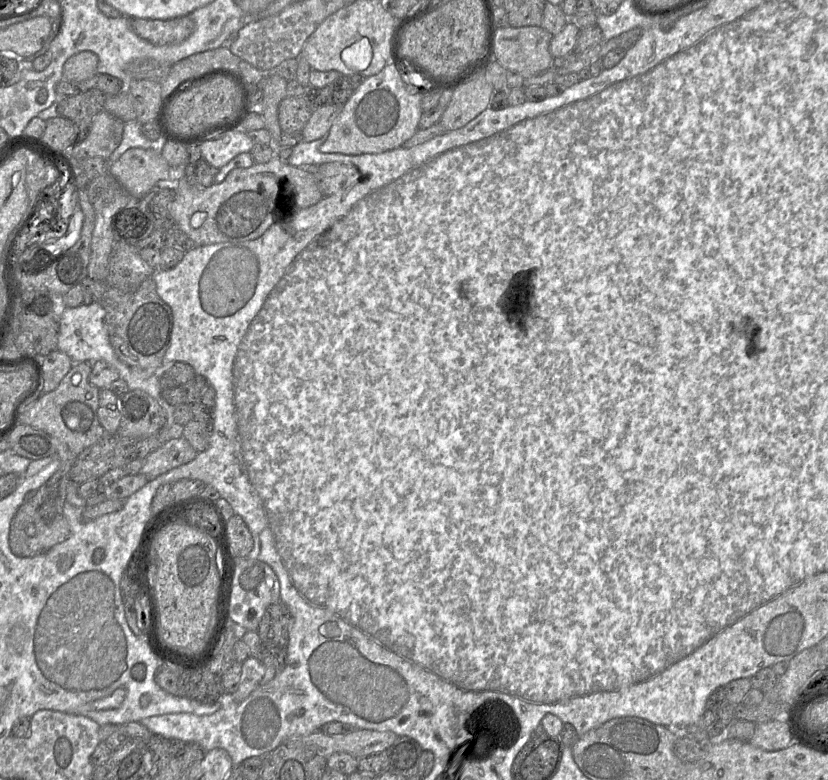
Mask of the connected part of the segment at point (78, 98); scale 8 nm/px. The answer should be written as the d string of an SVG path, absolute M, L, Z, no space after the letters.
M90 89L76 95L60 97L57 101L59 116L71 120L78 127L78 141L88 134L96 114L104 110L106 96L97 89Z

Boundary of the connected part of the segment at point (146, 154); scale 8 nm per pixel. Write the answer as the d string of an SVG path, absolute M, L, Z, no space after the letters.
M158 147L128 149L117 161L109 164L108 173L121 184L133 199L141 194L148 194L160 180L174 179L174 170L162 157Z

